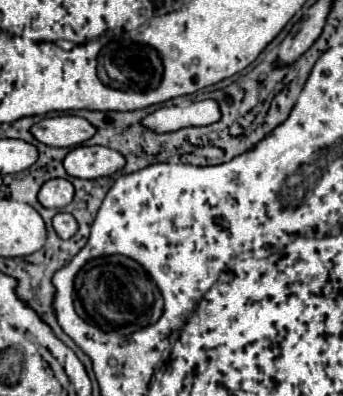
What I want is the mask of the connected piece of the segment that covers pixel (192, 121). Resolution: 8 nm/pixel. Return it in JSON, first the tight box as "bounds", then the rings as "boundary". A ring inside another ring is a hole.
{"bounds":[142,101,218,133],"boundary":[[[198,101],[188,107],[162,107],[148,115],[142,123],[158,133],[176,131],[182,127],[200,127],[218,121],[218,103],[214,101]]]}

